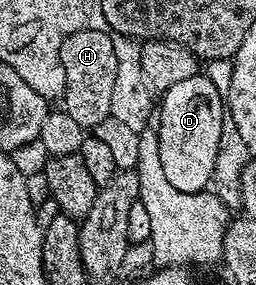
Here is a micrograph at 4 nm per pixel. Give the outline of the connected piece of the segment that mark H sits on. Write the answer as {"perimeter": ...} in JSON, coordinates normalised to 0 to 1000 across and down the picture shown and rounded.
{"perimeter":[[[309,105],[258,126],[234,158],[242,253],[258,253],[242,382],[336,449],[367,449],[445,400],[445,281],[461,267],[461,196],[445,196],[438,140],[441,123],[406,105]]]}

